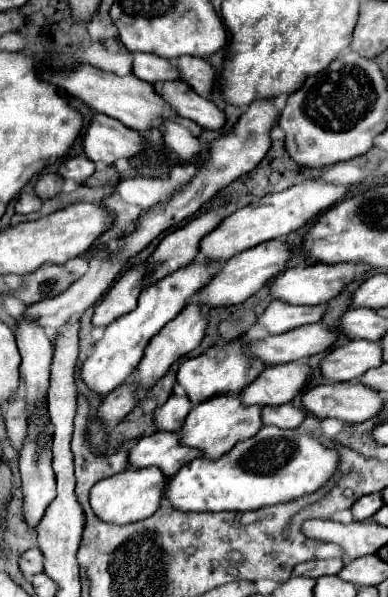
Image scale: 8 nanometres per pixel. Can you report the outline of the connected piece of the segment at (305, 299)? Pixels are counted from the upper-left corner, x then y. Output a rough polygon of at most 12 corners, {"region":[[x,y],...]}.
{"region":[[354,263],[290,267],[270,285],[288,305],[322,305],[366,273]]}

